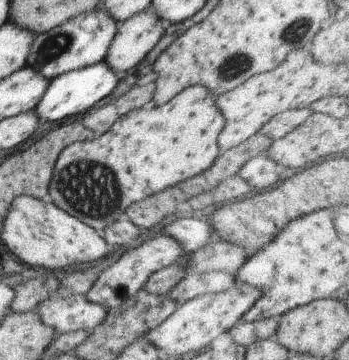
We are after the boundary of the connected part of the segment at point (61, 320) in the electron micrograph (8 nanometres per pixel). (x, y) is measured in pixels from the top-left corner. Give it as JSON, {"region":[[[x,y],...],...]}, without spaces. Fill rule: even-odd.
{"region":[[[53,295],[39,302],[35,310],[41,322],[54,328],[57,334],[90,332],[104,321],[110,311],[102,304],[90,301],[85,295]]]}

